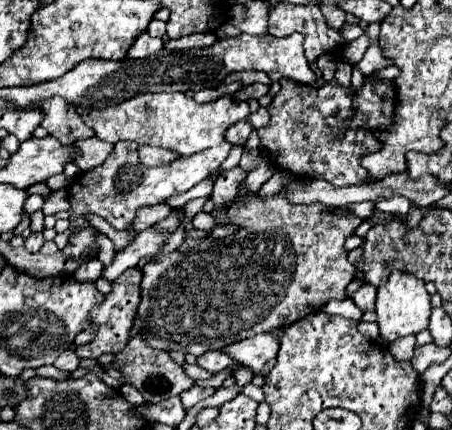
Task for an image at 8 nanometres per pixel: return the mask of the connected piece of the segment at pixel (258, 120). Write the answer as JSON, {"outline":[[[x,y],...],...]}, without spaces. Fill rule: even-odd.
{"outline":[[[259,108],[259,110],[253,112],[247,120],[251,122],[253,128],[263,128],[263,126],[269,122],[269,112],[267,112],[267,108]]]}

